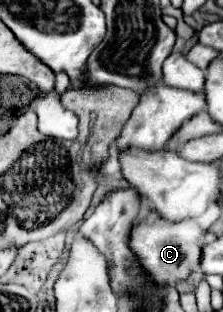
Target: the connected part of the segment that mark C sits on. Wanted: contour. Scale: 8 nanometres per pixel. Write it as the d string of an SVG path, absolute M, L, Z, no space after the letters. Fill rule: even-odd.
M144 218L138 220L136 228L132 228L130 244L134 252L140 256L140 262L150 268L152 276L156 280L164 280L168 284L174 284L178 280L186 280L190 274L190 266L200 262L200 246L198 238L202 234L202 228L194 220L184 220L180 224L166 224L166 220L156 220L148 224Z

